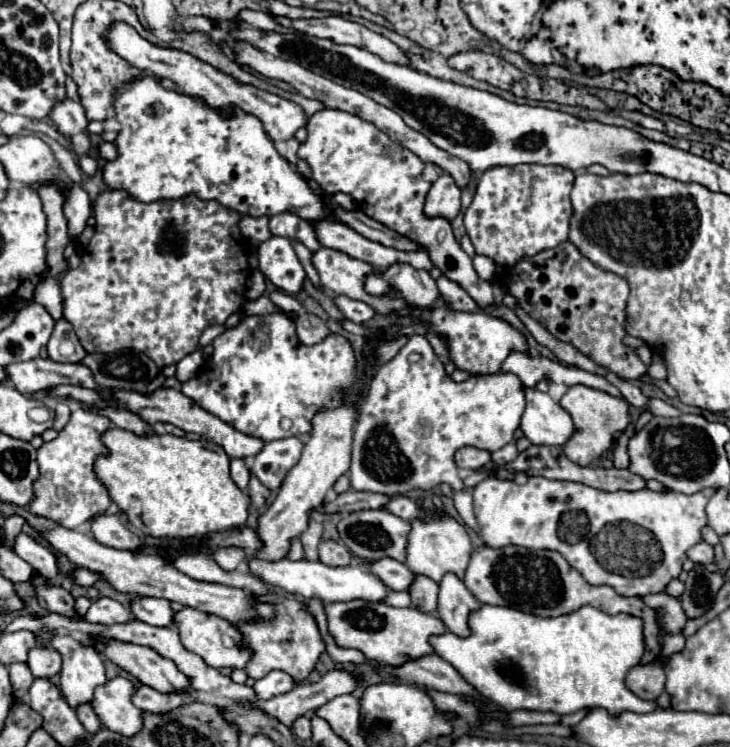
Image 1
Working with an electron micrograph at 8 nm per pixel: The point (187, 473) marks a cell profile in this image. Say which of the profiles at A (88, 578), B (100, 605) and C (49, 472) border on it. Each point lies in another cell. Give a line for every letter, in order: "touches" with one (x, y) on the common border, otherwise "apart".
A: apart
B: apart
C: touches (94, 462)

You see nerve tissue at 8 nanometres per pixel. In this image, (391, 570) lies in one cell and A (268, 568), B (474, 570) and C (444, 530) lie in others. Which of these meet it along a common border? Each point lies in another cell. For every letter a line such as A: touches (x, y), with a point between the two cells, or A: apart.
A: touches (373, 573)
B: apart
C: touches (408, 568)

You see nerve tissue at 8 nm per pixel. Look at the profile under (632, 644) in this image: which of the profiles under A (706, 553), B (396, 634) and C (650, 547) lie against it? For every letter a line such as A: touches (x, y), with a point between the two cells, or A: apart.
A: apart
B: touches (433, 635)
C: apart

